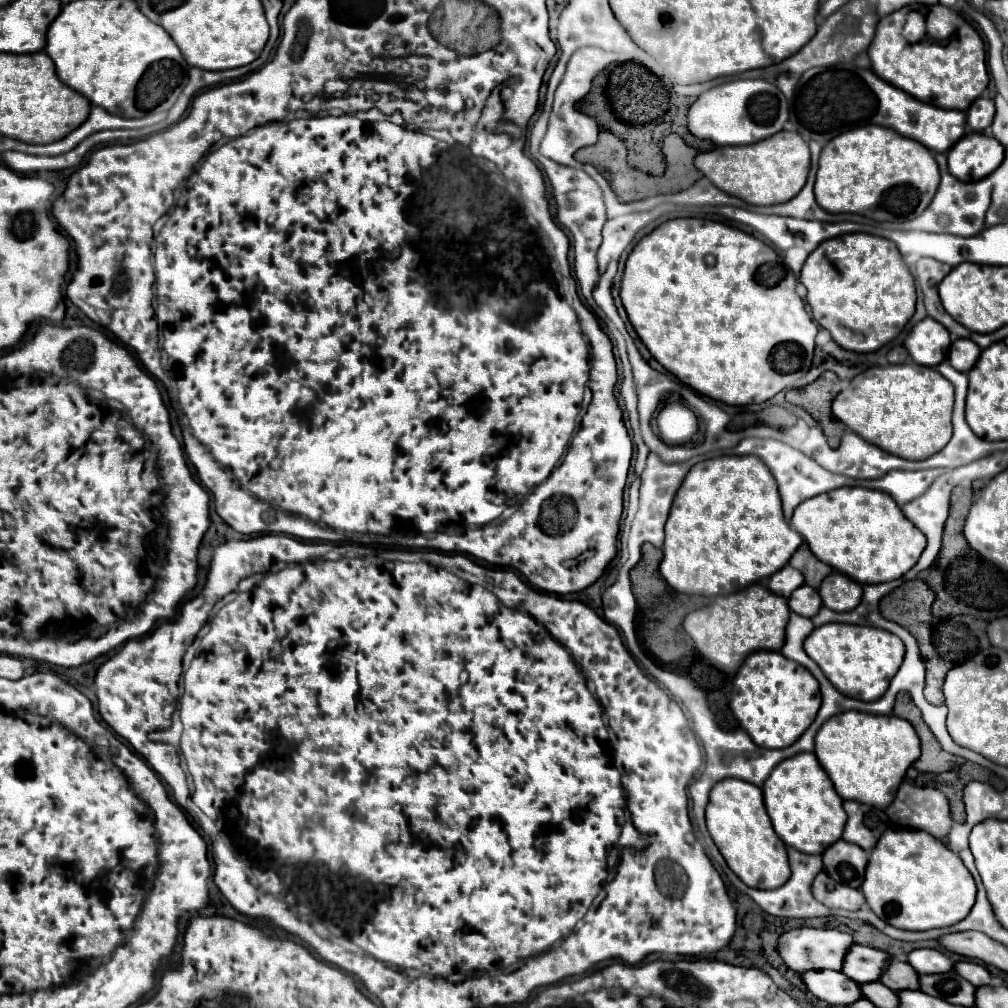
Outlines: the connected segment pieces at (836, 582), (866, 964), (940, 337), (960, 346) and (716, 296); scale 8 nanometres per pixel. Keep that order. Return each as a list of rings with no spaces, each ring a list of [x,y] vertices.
[[[831,572],[823,580],[819,594],[821,594],[823,606],[831,608],[833,612],[849,612],[861,602],[863,588],[859,582],[851,580],[849,576],[841,572]]]
[[[853,944],[849,948],[849,956],[845,956],[841,972],[845,972],[845,976],[849,976],[851,980],[857,980],[857,984],[875,982],[881,976],[881,968],[887,960],[889,954],[883,950]]]
[[[929,316],[917,322],[905,340],[909,356],[921,366],[941,364],[947,358],[949,344],[949,332]]]
[[[957,338],[951,344],[951,352],[949,352],[949,364],[959,370],[959,372],[969,372],[973,368],[973,364],[977,362],[977,356],[981,354],[981,348],[969,340],[969,338]]]
[[[675,218],[675,220],[667,220],[663,224],[659,224],[651,234],[643,236],[635,248],[631,250],[627,264],[625,264],[625,272],[623,272],[623,280],[621,280],[621,300],[623,306],[627,310],[629,320],[633,322],[635,332],[639,334],[639,338],[643,340],[643,344],[647,346],[647,350],[651,352],[651,356],[665,368],[669,370],[673,376],[677,376],[683,384],[695,388],[695,391],[701,395],[713,398],[713,400],[721,400],[725,404],[761,404],[769,398],[773,398],[775,394],[779,394],[783,388],[787,388],[791,384],[791,380],[795,380],[795,374],[781,374],[777,372],[771,362],[771,350],[775,344],[781,342],[793,342],[795,346],[803,348],[803,354],[814,353],[815,337],[818,332],[818,325],[811,315],[811,306],[807,302],[807,289],[799,281],[799,276],[793,276],[791,270],[785,270],[785,266],[781,264],[777,252],[767,246],[765,242],[757,240],[755,236],[749,236],[745,232],[741,232],[739,228],[731,228],[723,222],[709,222],[709,220],[697,220],[697,218]]]

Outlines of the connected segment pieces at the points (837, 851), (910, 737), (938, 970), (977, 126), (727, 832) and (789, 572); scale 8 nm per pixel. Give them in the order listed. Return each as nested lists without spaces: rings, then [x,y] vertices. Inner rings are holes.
[[[845,840],[835,842],[823,852],[825,872],[839,884],[859,888],[863,884],[863,874],[867,866],[867,854],[857,844]]]
[[[857,710],[841,712],[829,718],[815,736],[815,756],[829,774],[837,794],[843,800],[861,800],[875,808],[887,808],[907,768],[919,758],[919,736],[907,720],[897,716],[865,714]]]
[[[921,948],[921,950],[909,952],[907,962],[919,974],[943,974],[943,972],[953,970],[953,960],[949,956],[945,956],[939,950],[929,950],[929,948]]]
[[[981,96],[967,110],[967,126],[973,132],[983,132],[993,122],[993,116],[995,116],[993,100]]]
[[[725,778],[713,786],[707,804],[707,828],[727,866],[751,888],[779,888],[789,880],[789,862],[785,844],[775,834],[763,804],[763,792],[751,782]]]
[[[787,564],[785,568],[781,568],[779,572],[775,572],[775,574],[771,576],[771,580],[769,580],[769,590],[771,590],[771,592],[777,592],[779,596],[789,598],[791,592],[793,592],[795,588],[799,588],[801,584],[803,584],[801,572],[797,572],[793,566]]]

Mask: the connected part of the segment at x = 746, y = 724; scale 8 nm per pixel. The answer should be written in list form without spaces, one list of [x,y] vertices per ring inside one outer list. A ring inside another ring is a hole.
[[[759,650],[747,656],[737,672],[731,696],[731,710],[751,740],[761,748],[791,746],[815,720],[821,706],[819,684],[801,664],[785,658],[781,652]]]

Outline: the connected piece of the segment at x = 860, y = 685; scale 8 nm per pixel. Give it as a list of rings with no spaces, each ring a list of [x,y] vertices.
[[[823,624],[807,636],[805,652],[817,662],[817,666],[841,694],[871,702],[881,698],[889,688],[891,678],[897,674],[903,662],[905,646],[895,634],[873,626]]]

